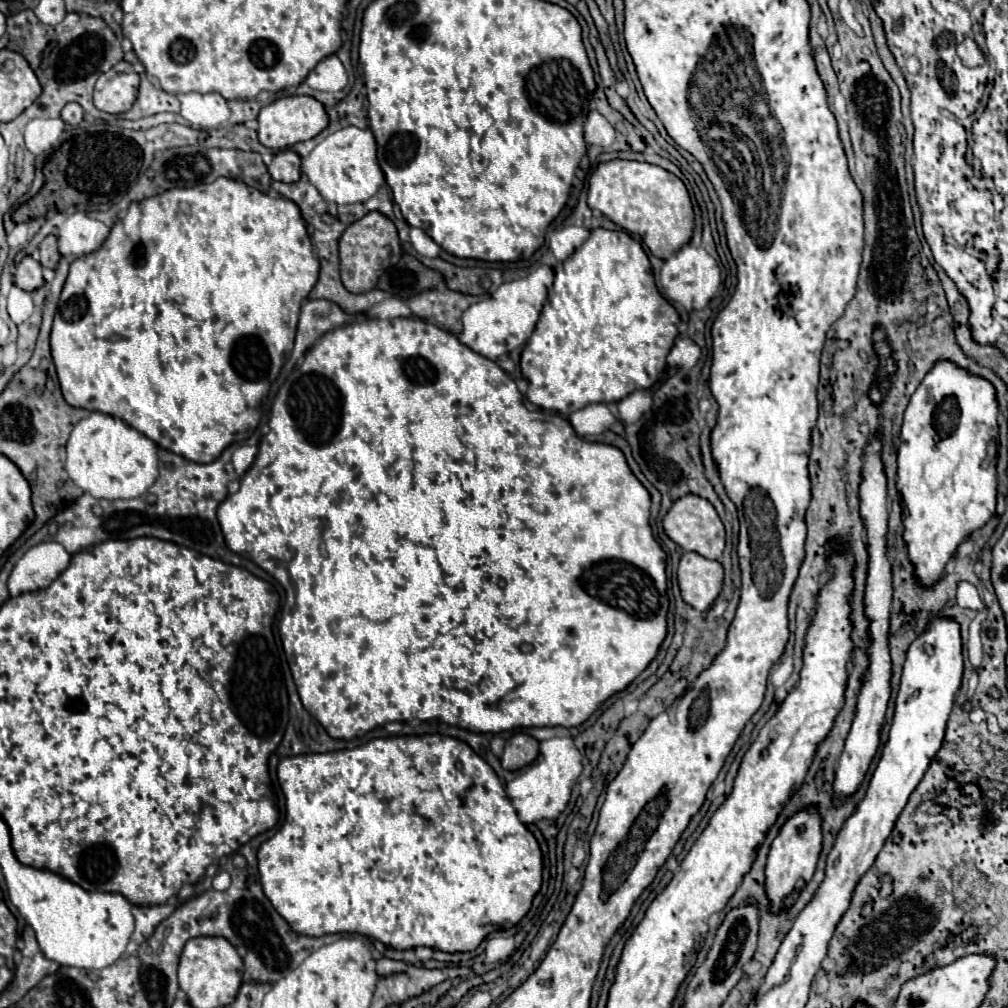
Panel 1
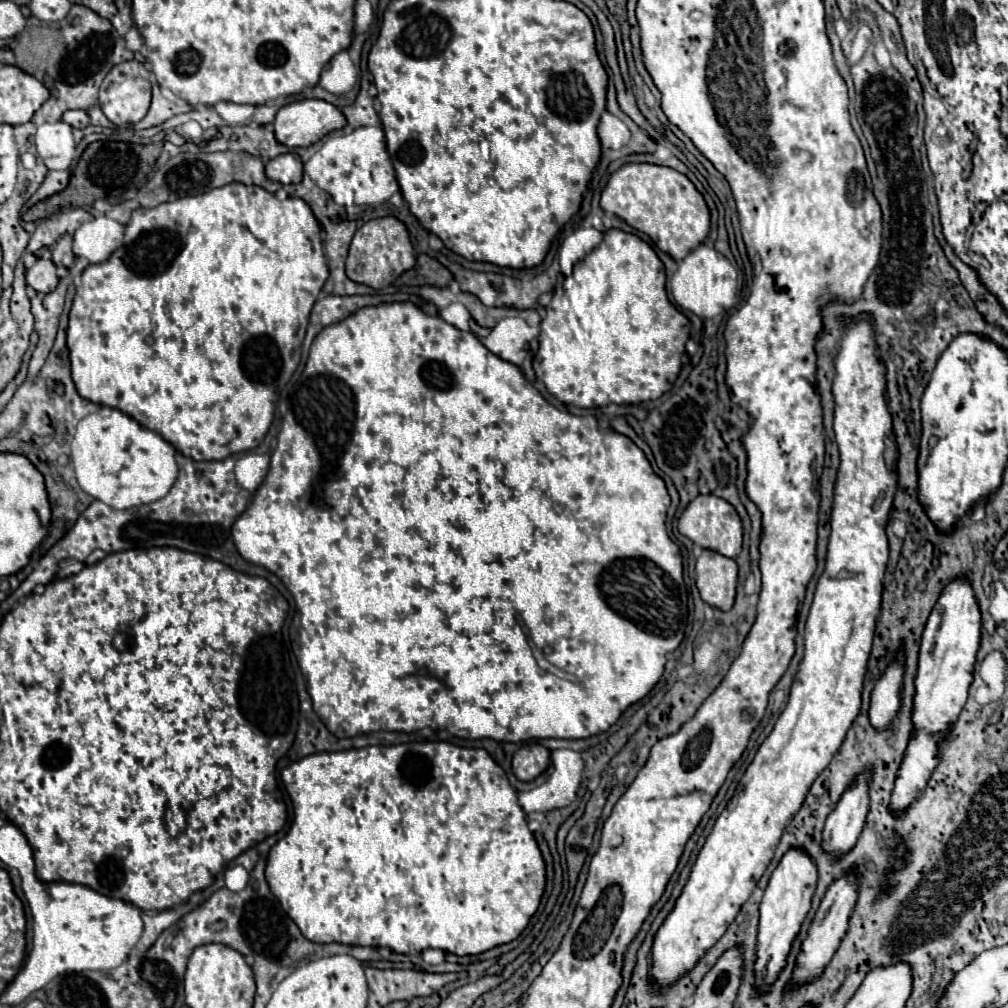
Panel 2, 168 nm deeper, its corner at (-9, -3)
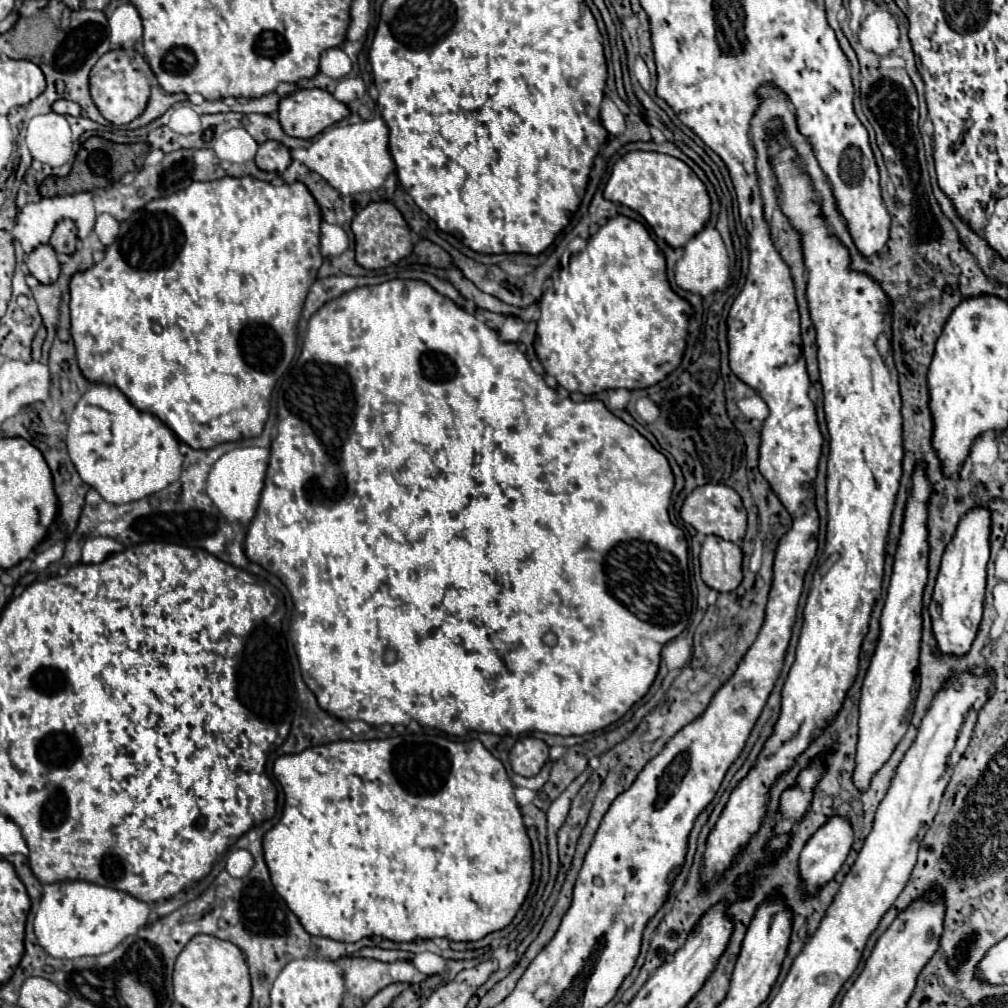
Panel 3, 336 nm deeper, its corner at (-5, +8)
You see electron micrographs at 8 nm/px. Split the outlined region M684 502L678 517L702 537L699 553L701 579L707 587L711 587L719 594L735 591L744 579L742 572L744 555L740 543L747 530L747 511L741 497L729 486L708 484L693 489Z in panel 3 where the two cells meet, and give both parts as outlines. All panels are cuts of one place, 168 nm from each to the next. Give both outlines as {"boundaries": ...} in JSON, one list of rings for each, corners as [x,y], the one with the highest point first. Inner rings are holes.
{"boundaries":[[[[723,484],[698,486],[687,495],[684,502],[678,517],[693,527],[699,536],[715,535],[735,544],[740,544],[744,539],[747,530],[747,511],[741,497],[731,487]]],[[[706,535],[701,539],[700,576],[707,587],[720,593],[735,591],[742,583],[744,555],[740,544]]]]}

